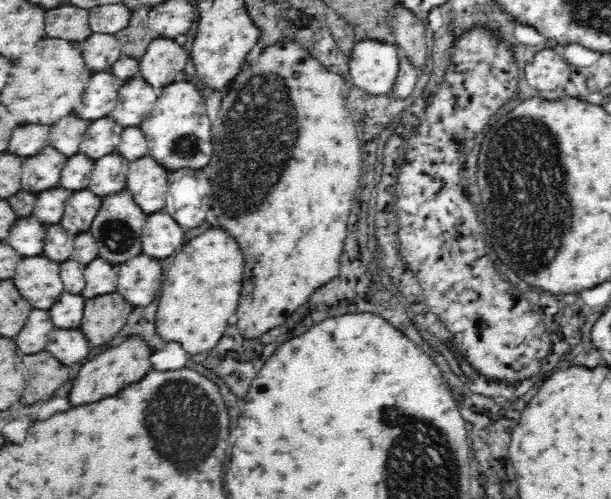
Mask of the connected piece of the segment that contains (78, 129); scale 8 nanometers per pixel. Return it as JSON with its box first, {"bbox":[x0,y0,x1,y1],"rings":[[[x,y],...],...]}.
{"bbox":[51,117,91,157],"rings":[[[67,117],[65,121],[59,121],[51,127],[51,145],[67,157],[79,153],[79,145],[89,125],[91,121],[83,121],[77,117]]]}

